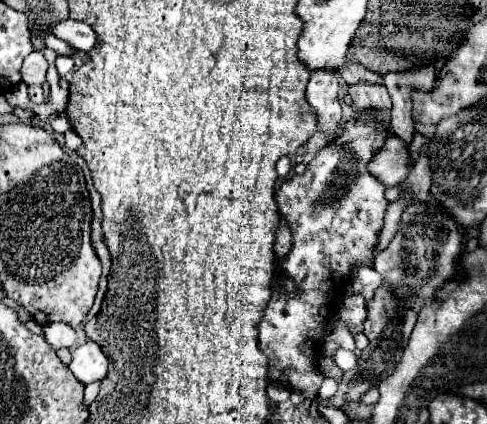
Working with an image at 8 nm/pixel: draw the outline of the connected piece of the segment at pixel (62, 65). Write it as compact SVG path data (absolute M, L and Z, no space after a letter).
M57 56L55 66L57 66L59 76L67 76L68 73L74 70L74 62L69 56Z

